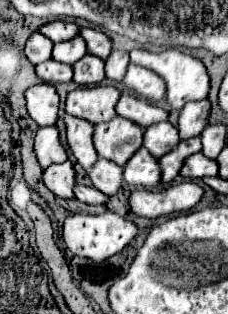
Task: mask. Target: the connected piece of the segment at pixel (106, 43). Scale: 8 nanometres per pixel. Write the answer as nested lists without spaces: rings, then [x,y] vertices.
[[[80,29],[78,33],[86,43],[88,43],[88,53],[96,55],[100,59],[106,59],[112,51],[112,43],[106,37],[106,33],[102,33],[100,29]]]

